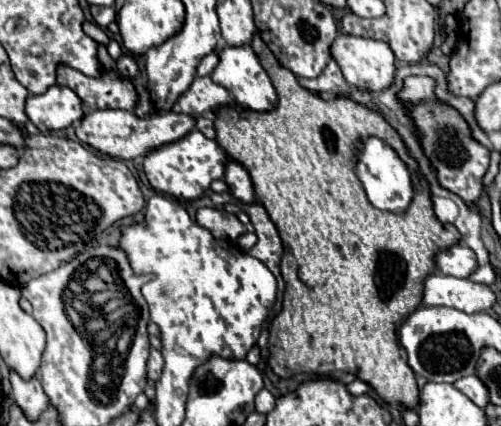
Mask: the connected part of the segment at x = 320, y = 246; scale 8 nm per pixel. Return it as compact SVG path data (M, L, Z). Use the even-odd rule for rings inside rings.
M259 35L253 37L253 43L251 43L255 55L261 59L261 65L265 67L267 75L271 77L273 85L275 85L275 91L277 91L277 107L269 113L257 113L257 111L251 111L251 109L243 109L243 107L221 107L217 111L217 119L215 119L215 131L217 131L217 143L225 149L227 157L231 157L233 161L237 161L239 165L243 165L253 181L253 189L255 189L255 197L257 201L265 207L265 211L269 213L271 221L275 223L277 231L279 231L279 237L283 239L283 247L285 247L285 255L283 255L283 261L281 261L281 275L285 279L285 297L283 297L283 309L281 313L273 319L271 327L269 327L269 367L275 371L277 377L283 377L283 379L289 379L297 373L317 373L317 375L331 375L335 371L347 371L347 373L353 373L357 379L365 381L369 387L373 387L377 391L377 395L385 401L385 403L401 403L405 405L407 409L417 409L419 405L419 389L417 389L417 383L415 383L415 373L411 371L411 367L407 365L407 353L403 349L403 345L399 343L399 335L397 335L397 329L399 325L403 323L403 317L411 315L419 305L421 305L421 299L423 299L423 277L427 277L427 273L431 273L435 269L435 255L455 243L461 241L461 235L459 231L455 229L455 225L443 225L435 215L433 215L433 205L431 205L431 195L429 195L429 189L421 189L417 187L417 195L413 195L413 201L411 205L407 207L407 213L391 213L391 211L379 211L375 209L369 201L367 201L367 195L365 195L365 189L363 189L363 183L357 179L355 175L355 161L357 161L357 141L361 141L363 137L379 137L381 141L387 141L387 145L391 145L395 151L407 151L401 137L397 135L397 131L377 113L377 111L371 111L347 97L337 97L337 99L331 99L331 101L323 101L319 95L303 89L295 75L281 67L279 61L273 57L273 53L267 49L267 45L261 41Z

